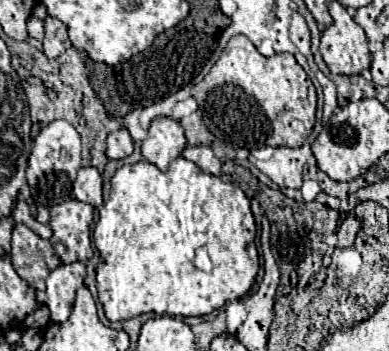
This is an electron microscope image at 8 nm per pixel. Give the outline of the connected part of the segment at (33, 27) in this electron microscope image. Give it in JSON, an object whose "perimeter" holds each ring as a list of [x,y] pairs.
{"perimeter":[[[30,16],[28,20],[28,34],[36,40],[44,40],[44,24],[36,16]]]}

